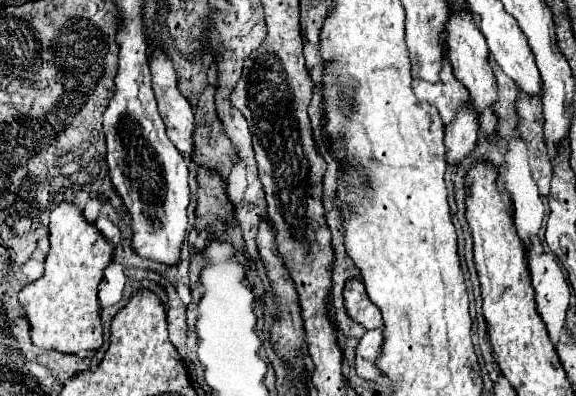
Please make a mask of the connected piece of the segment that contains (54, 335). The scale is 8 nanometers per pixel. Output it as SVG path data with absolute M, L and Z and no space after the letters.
M62 200L50 212L50 246L44 276L18 294L32 326L32 342L40 348L56 348L74 354L98 350L104 334L98 284L104 276L104 268L112 262L114 246L94 222L86 220L82 208L68 200Z

